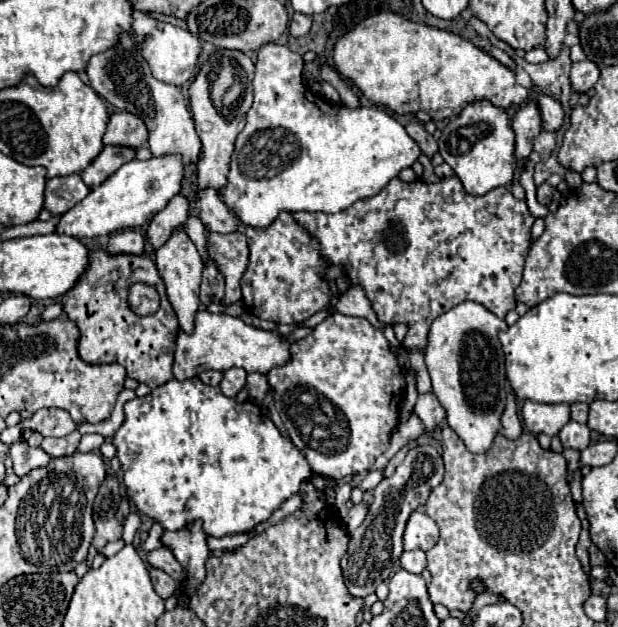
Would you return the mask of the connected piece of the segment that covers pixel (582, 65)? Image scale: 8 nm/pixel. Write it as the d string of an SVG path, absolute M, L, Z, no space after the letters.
M591 60L575 62L571 68L571 76L569 76L573 92L585 94L589 88L593 88L597 82L597 74L599 74L599 68L595 64L591 64Z

